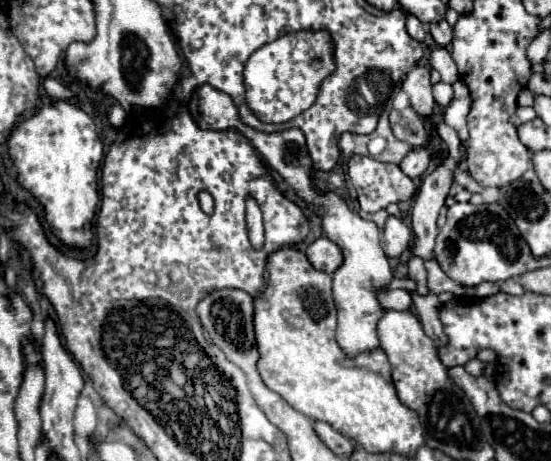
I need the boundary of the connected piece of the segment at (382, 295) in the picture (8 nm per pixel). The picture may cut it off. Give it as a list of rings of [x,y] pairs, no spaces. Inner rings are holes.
[[[391,290],[391,292],[377,292],[377,300],[383,310],[407,310],[411,308],[411,296],[405,290]]]

